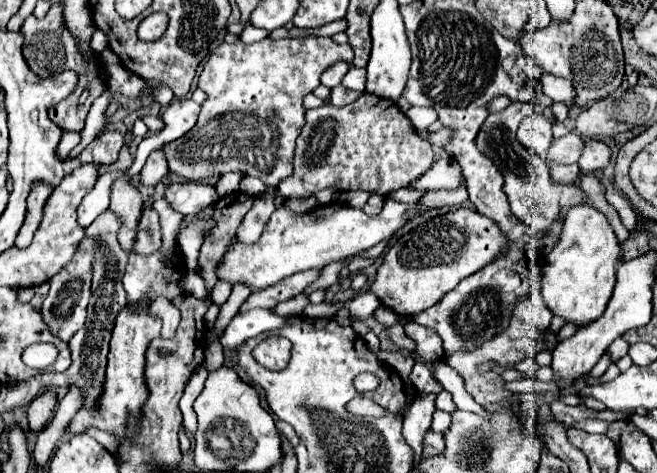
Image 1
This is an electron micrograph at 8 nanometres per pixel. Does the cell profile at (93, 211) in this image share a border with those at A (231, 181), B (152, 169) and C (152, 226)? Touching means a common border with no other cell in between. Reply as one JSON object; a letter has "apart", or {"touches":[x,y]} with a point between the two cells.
{"A":"apart","B":"apart","C":"apart"}

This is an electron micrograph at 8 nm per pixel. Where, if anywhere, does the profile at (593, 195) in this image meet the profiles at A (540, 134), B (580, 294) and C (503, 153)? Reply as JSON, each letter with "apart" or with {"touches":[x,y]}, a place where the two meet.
{"A":"apart","B":{"touches":[607,220]},"C":{"touches":[583,192]}}

